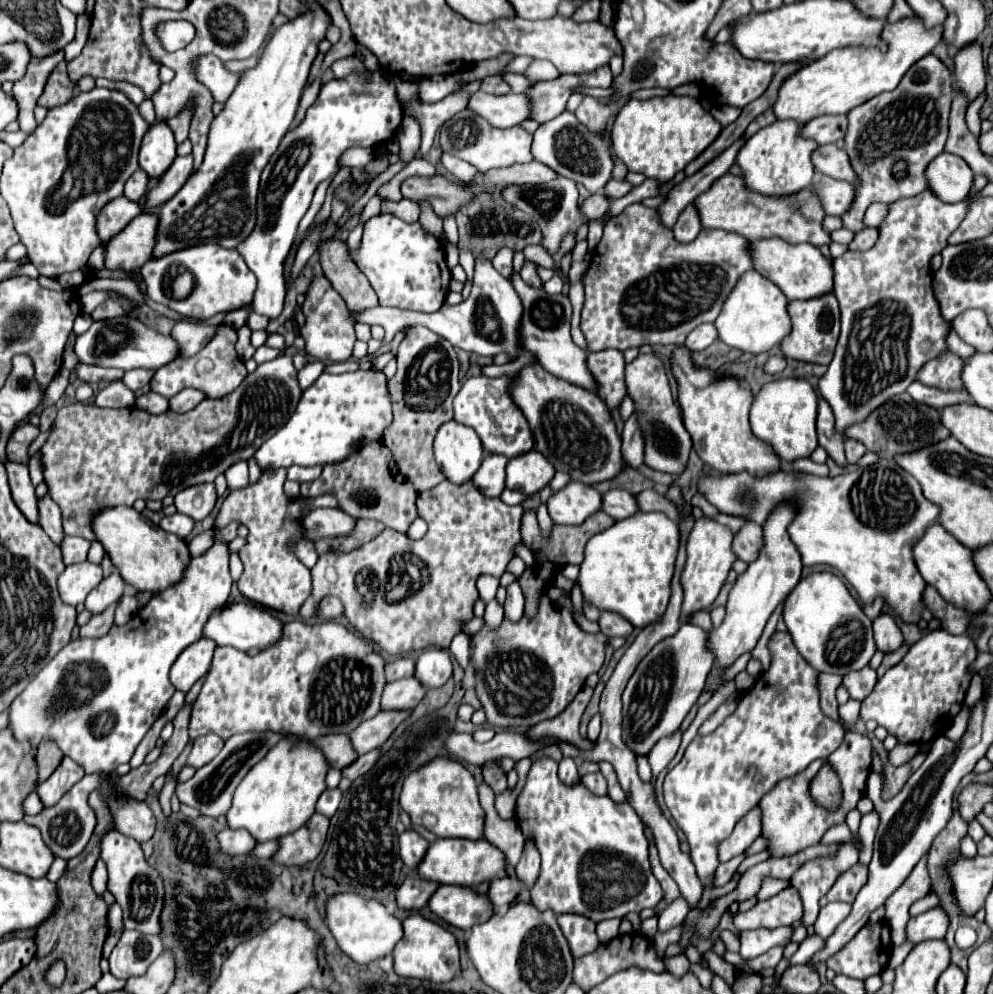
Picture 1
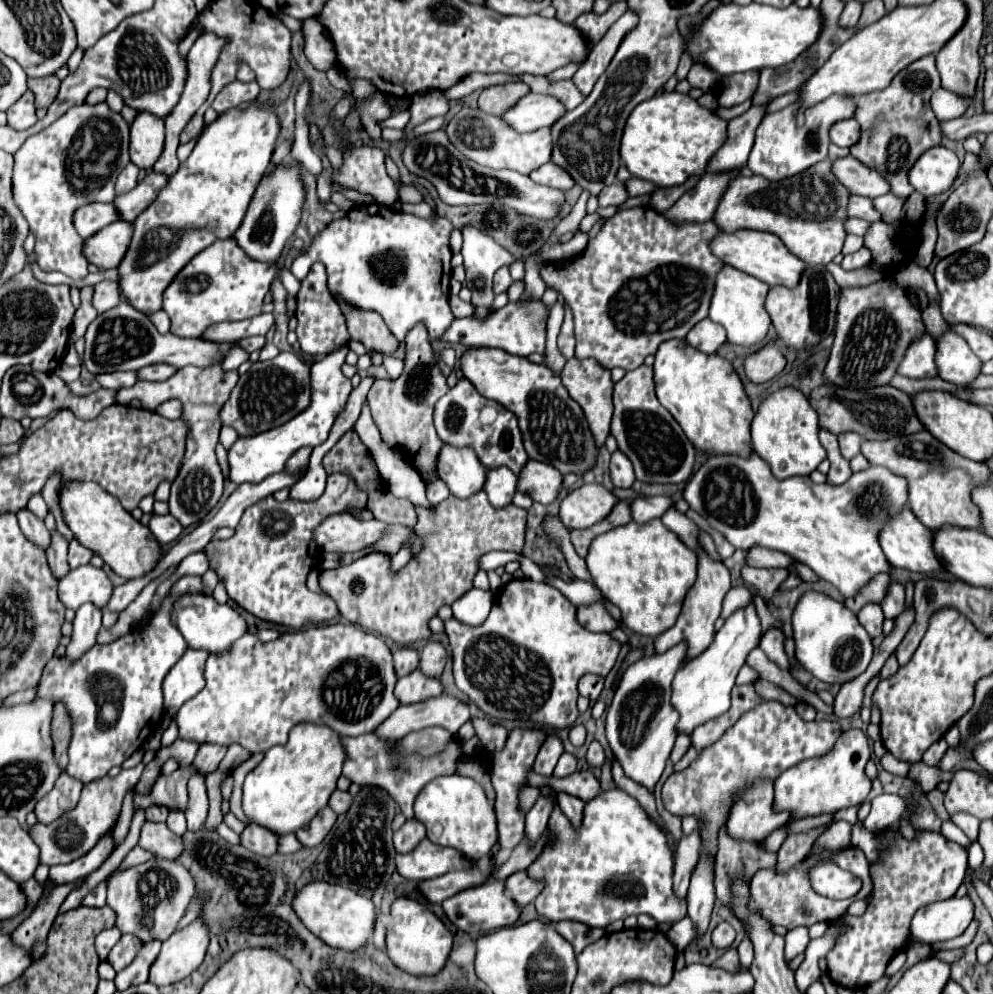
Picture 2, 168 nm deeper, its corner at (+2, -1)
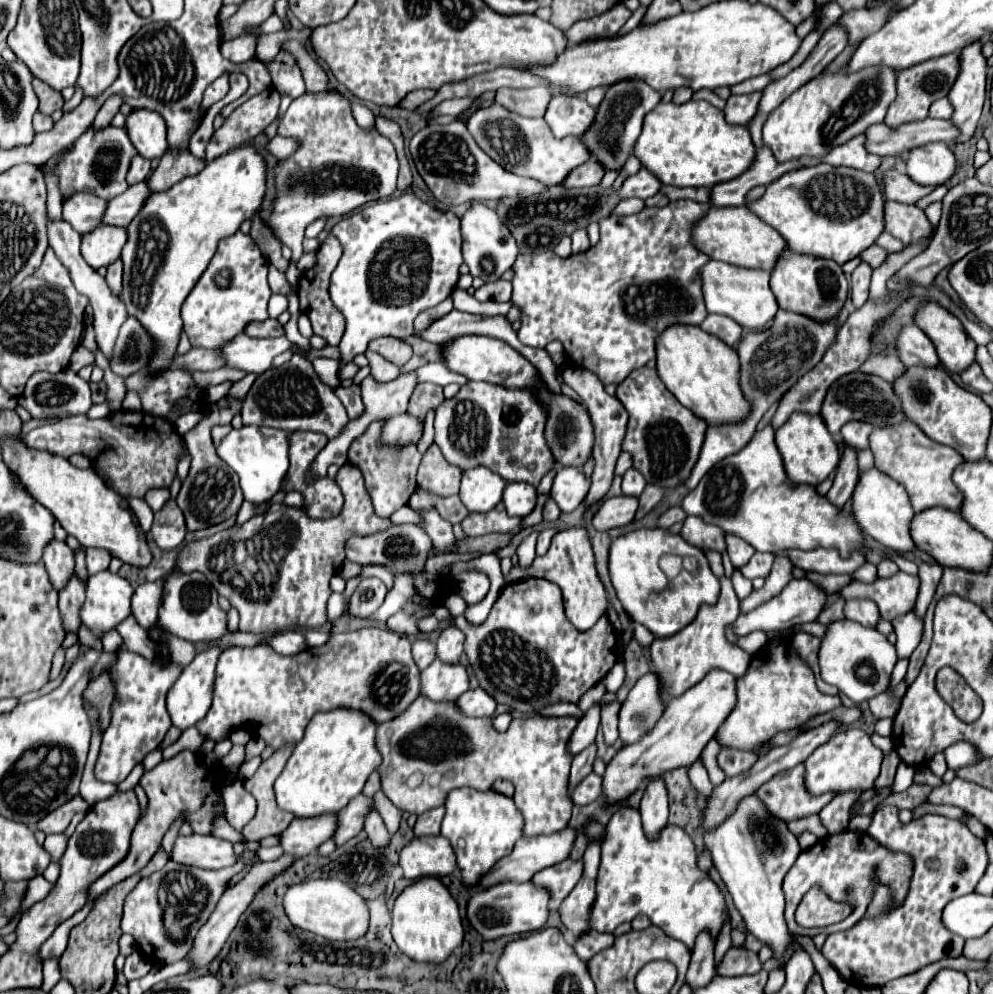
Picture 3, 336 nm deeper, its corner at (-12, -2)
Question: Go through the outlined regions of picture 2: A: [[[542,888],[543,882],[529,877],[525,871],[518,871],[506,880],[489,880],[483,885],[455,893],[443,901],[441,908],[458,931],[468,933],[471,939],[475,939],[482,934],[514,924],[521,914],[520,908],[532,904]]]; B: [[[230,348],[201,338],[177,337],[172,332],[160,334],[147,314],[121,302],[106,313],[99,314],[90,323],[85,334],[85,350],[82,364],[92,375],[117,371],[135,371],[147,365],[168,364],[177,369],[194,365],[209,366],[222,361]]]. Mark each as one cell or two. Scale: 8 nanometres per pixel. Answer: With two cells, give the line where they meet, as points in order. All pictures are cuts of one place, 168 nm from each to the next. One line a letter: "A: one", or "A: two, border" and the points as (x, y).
A: two, border (504, 880), (505, 890), (519, 908)
B: one

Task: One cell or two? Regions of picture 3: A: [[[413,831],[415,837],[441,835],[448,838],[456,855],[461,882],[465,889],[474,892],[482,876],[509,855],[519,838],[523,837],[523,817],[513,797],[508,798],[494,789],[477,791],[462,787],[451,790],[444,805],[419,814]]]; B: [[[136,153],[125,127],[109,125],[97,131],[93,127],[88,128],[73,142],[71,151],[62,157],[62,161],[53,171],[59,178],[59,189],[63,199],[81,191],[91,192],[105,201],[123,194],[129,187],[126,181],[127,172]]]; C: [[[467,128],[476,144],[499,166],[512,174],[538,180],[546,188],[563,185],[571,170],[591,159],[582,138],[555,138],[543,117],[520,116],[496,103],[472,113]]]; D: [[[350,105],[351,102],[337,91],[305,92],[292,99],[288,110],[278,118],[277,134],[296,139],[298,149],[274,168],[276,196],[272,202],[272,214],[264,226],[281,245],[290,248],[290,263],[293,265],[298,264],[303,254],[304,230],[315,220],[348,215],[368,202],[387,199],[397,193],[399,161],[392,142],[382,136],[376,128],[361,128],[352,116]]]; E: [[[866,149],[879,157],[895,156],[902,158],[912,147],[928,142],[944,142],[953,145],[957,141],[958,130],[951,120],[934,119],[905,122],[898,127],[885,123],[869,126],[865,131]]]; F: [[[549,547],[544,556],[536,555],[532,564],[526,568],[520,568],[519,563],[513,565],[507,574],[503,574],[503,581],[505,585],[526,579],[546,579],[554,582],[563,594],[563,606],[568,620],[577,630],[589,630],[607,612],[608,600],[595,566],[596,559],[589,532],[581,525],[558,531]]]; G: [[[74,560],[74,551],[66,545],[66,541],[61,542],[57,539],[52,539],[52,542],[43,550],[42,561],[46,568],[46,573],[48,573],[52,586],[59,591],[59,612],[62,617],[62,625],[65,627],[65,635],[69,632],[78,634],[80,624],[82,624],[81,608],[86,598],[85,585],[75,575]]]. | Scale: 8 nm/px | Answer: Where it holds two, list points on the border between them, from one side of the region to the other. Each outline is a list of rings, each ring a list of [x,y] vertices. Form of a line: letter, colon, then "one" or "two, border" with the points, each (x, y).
A: two, border (444, 805), (445, 812), (440, 822), (440, 834)
B: one
C: one
D: one
E: one
F: one
G: two, border (74, 575), (66, 583), (59, 591)

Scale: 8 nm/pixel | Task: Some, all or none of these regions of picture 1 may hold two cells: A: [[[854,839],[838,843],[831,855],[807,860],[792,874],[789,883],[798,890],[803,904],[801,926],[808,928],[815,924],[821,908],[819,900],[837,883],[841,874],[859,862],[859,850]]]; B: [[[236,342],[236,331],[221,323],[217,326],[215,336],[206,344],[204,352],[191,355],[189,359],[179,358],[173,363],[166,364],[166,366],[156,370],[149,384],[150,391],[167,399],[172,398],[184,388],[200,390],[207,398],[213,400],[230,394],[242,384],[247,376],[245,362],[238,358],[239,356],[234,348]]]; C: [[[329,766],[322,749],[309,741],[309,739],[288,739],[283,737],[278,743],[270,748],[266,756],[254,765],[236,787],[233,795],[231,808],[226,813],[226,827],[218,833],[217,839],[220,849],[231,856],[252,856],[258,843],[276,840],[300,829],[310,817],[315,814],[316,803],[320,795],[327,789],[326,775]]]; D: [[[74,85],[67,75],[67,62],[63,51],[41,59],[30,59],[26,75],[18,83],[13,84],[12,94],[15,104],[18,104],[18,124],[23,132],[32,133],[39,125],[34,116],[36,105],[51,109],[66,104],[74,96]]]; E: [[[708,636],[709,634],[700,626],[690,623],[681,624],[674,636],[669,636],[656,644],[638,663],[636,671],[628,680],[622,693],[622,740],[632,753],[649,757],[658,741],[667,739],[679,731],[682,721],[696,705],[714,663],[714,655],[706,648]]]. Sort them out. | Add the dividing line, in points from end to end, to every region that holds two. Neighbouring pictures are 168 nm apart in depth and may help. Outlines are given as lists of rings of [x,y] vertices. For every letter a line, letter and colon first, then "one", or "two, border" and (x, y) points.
A: one
B: one
C: two, border (226, 826), (245, 829), (259, 842)
D: two, border (64, 61), (60, 61), (49, 72), (41, 93), (36, 100), (37, 104)
E: one

